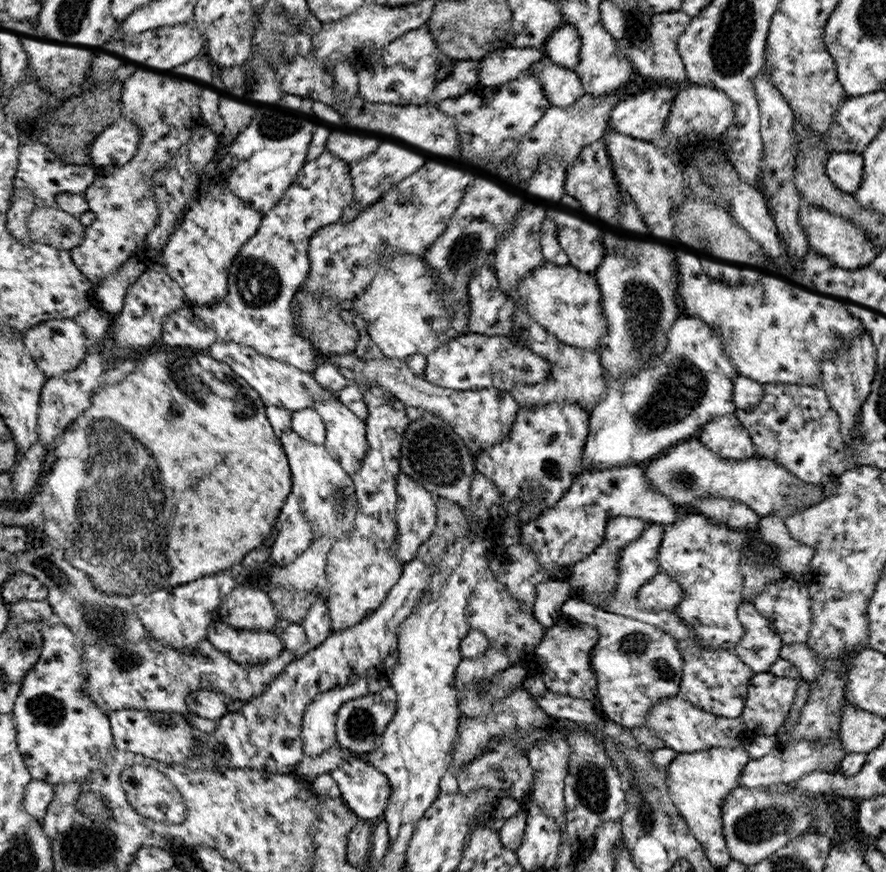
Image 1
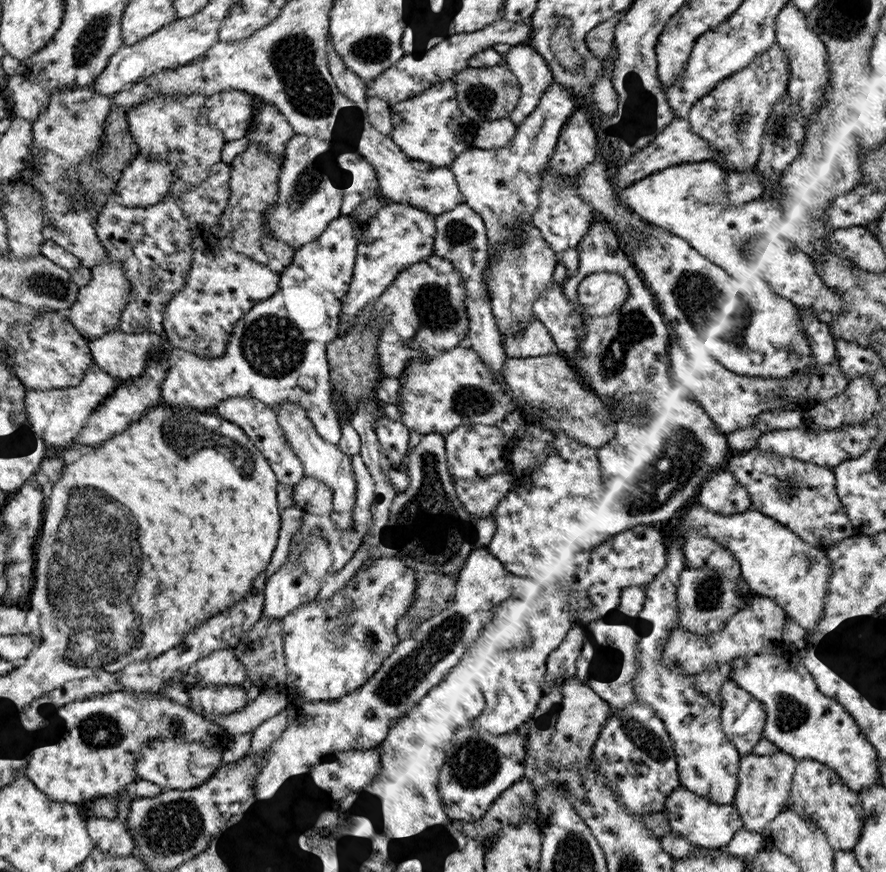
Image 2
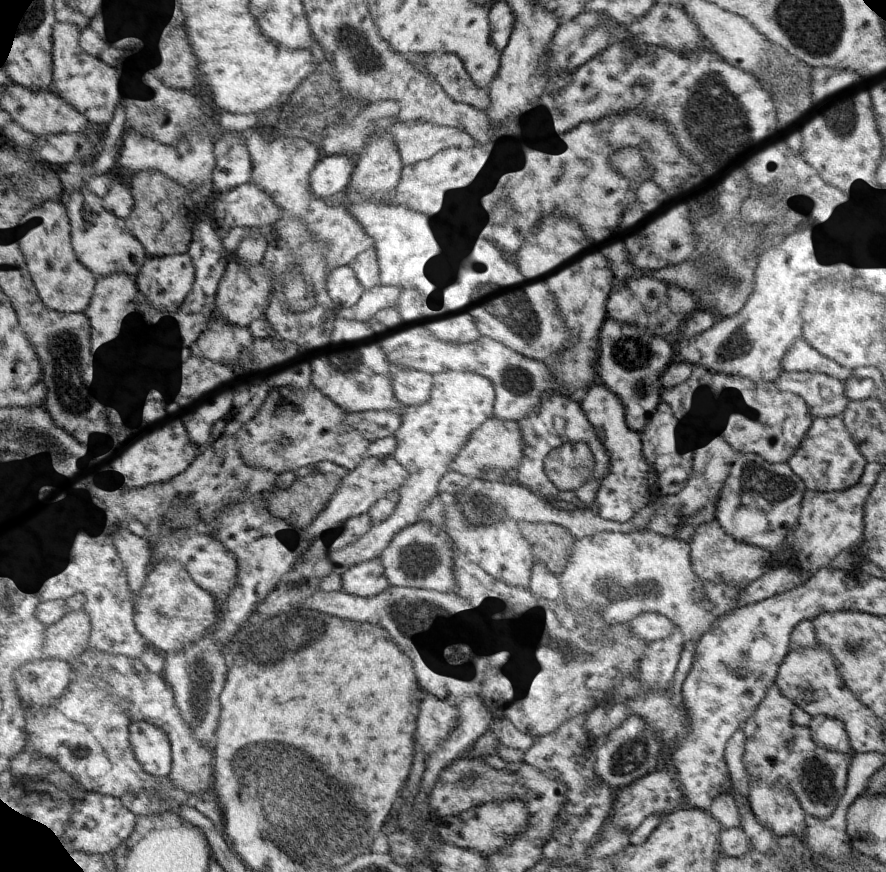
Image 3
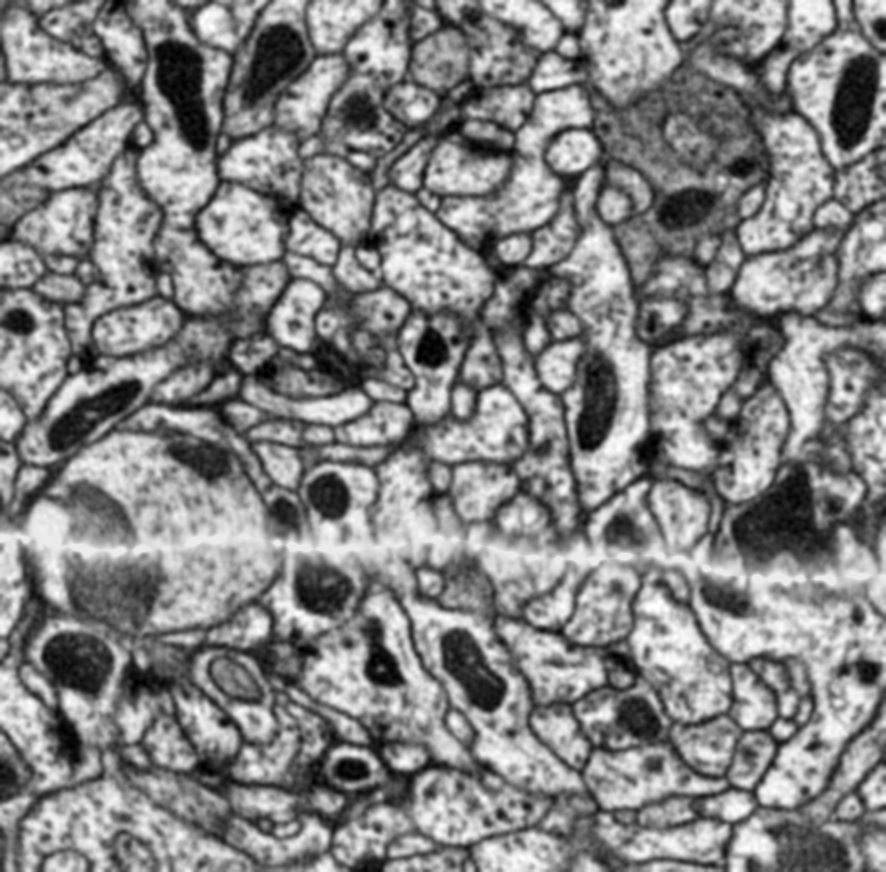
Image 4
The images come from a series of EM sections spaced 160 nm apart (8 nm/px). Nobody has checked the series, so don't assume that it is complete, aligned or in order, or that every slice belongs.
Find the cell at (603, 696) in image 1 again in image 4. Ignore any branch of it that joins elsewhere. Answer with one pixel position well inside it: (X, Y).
(613, 719)

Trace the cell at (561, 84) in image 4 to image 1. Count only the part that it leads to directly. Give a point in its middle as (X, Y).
(565, 45)

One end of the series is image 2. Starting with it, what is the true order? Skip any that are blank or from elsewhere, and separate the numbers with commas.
2, 1, 3, 4

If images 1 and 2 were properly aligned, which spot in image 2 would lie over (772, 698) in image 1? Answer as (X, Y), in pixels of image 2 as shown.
(757, 781)

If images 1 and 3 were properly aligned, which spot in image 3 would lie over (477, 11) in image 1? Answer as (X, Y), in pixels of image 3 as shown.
(158, 199)

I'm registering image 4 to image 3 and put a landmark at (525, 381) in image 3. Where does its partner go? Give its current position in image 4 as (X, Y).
(557, 455)

